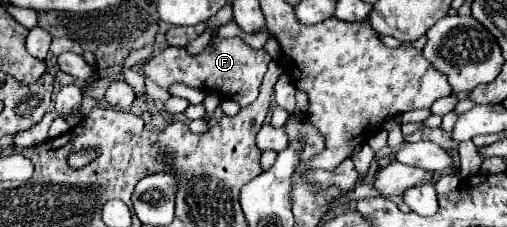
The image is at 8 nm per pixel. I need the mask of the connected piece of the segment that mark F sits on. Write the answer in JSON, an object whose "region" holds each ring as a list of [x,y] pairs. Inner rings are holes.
{"region":[[[215,37],[197,55],[187,53],[185,47],[163,47],[155,51],[155,55],[145,61],[143,75],[163,89],[169,89],[175,83],[183,83],[187,87],[217,93],[221,99],[231,99],[241,107],[245,107],[257,99],[259,85],[269,63],[271,63],[271,55],[265,49],[257,51],[249,47],[241,37],[233,37],[233,39]]]}

